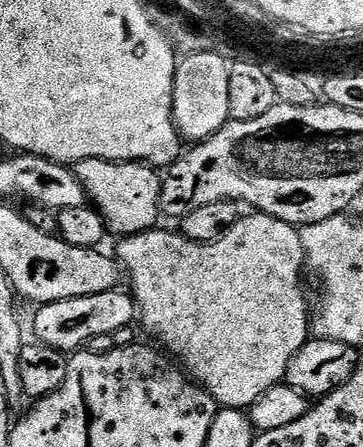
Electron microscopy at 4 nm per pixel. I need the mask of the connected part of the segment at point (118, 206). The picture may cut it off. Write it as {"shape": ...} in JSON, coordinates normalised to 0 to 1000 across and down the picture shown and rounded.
{"shape":[[[245,353],[201,365],[198,378],[306,526],[394,523],[399,515],[421,515],[438,503],[449,391],[427,374],[388,362],[300,362]]]}

